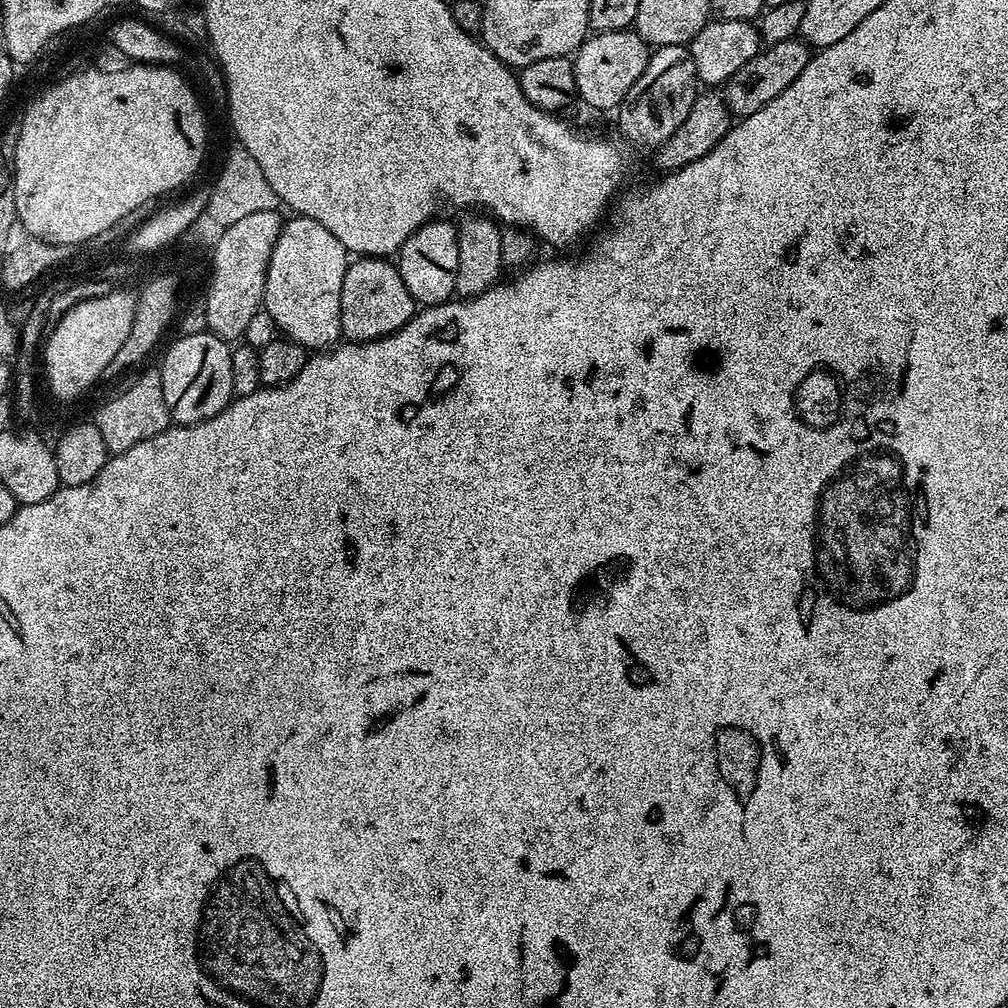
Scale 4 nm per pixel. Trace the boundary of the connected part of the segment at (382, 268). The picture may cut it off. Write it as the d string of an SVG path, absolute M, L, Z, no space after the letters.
M366 256L349 263L340 291L340 331L345 341L363 342L394 334L417 311L416 300L406 290L399 267L391 259Z

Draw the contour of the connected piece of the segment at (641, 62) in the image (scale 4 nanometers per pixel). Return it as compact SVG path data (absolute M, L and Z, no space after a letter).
M634 30L589 35L571 57L577 97L592 108L619 109L626 94L630 94L630 86L642 78L649 55L650 46Z

